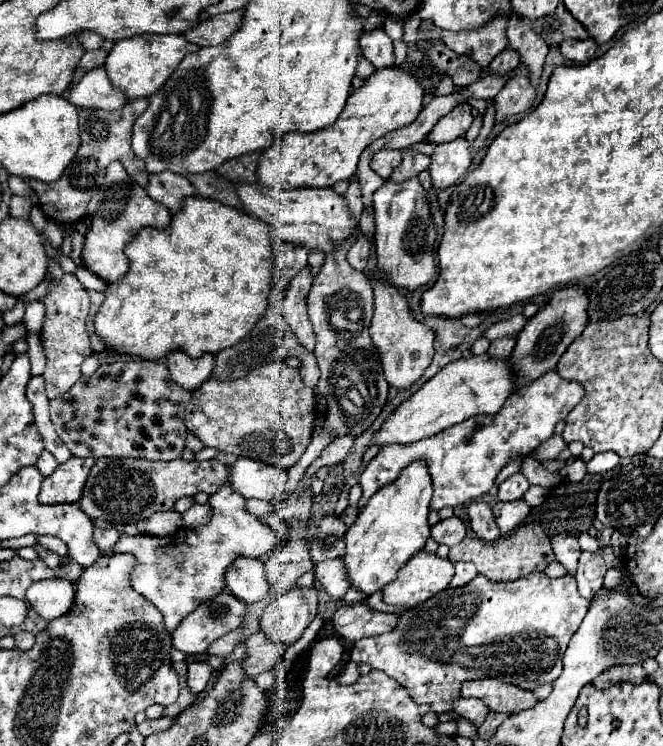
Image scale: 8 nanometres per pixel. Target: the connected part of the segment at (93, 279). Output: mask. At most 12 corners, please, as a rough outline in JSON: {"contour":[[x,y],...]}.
{"contour":[[78,266],[76,278],[86,290],[104,292],[108,286],[86,266]]}

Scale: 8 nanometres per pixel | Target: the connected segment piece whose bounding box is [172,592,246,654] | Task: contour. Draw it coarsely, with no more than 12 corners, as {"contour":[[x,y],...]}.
{"contour":[[228,592],[204,600],[172,632],[186,654],[204,654],[242,624],[246,604]]}

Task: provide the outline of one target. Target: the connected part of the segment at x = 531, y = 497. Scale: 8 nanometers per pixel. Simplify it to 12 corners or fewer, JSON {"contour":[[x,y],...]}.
{"contour":[[530,486],[524,500],[534,508],[544,502],[546,488]]}

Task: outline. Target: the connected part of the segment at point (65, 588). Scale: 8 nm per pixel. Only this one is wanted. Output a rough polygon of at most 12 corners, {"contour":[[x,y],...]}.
{"contour":[[38,580],[26,600],[44,620],[70,610],[74,584]]}

